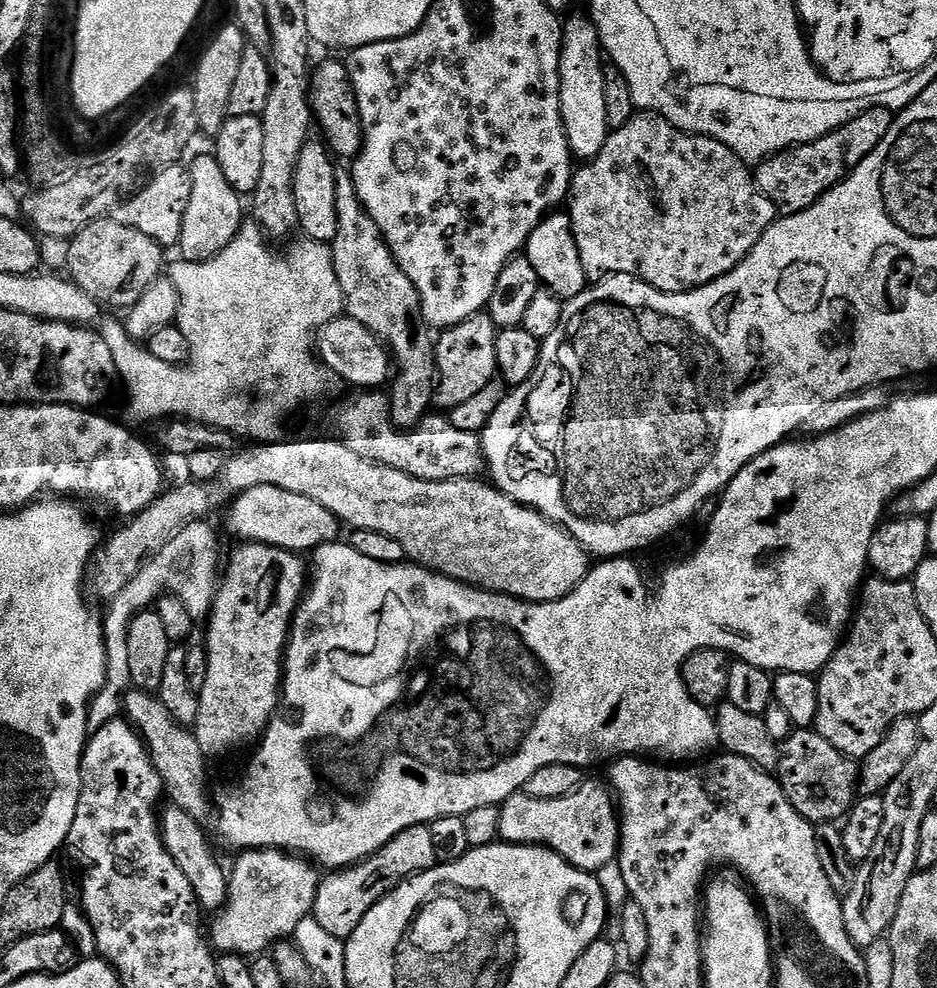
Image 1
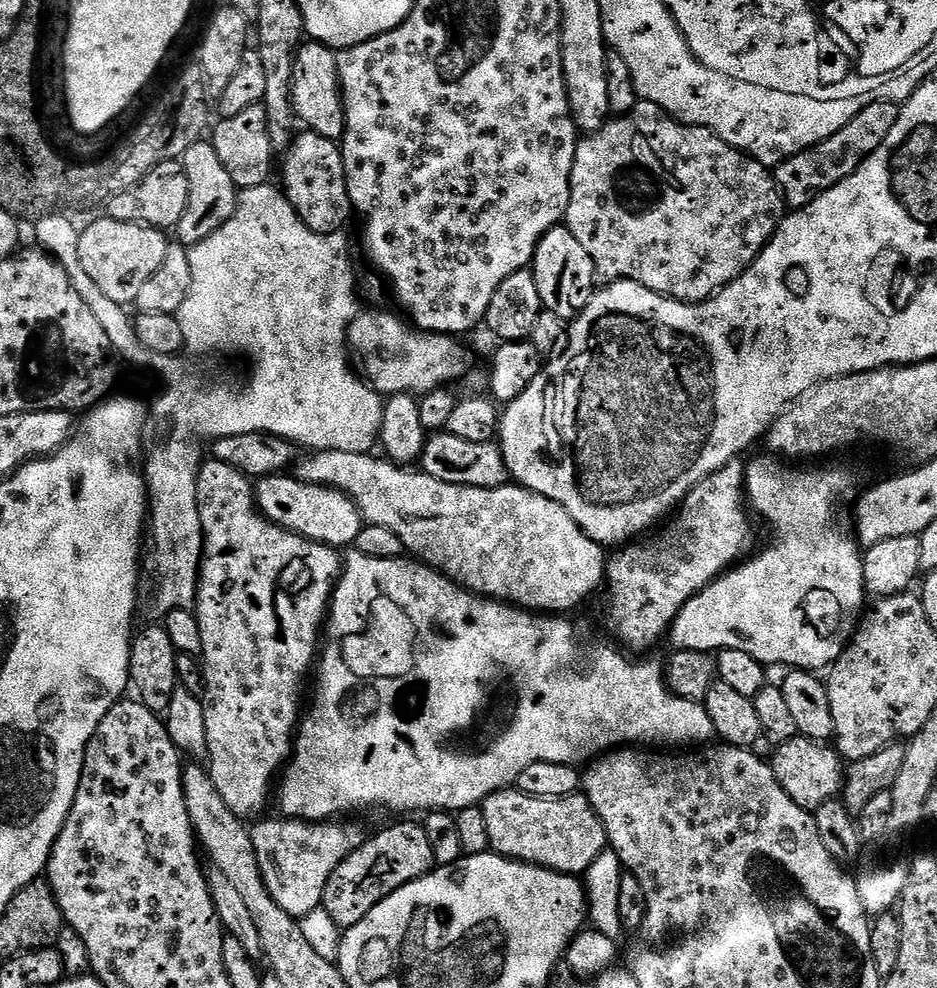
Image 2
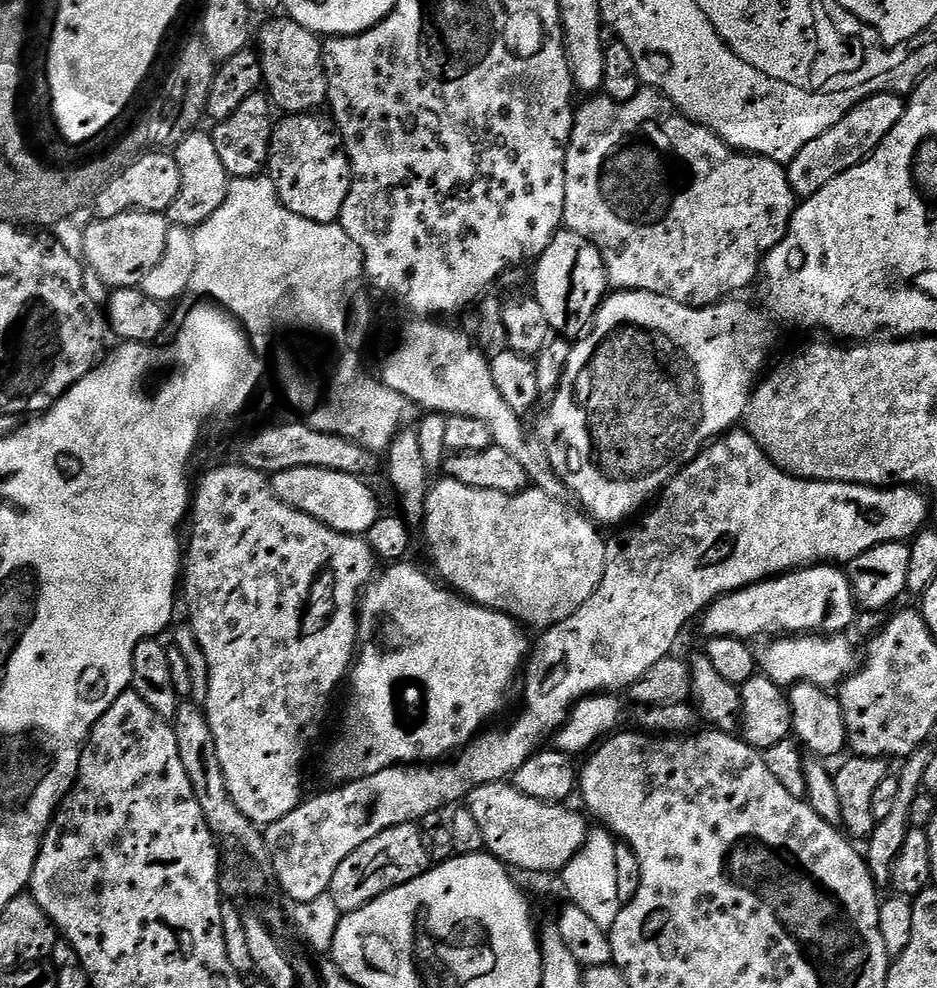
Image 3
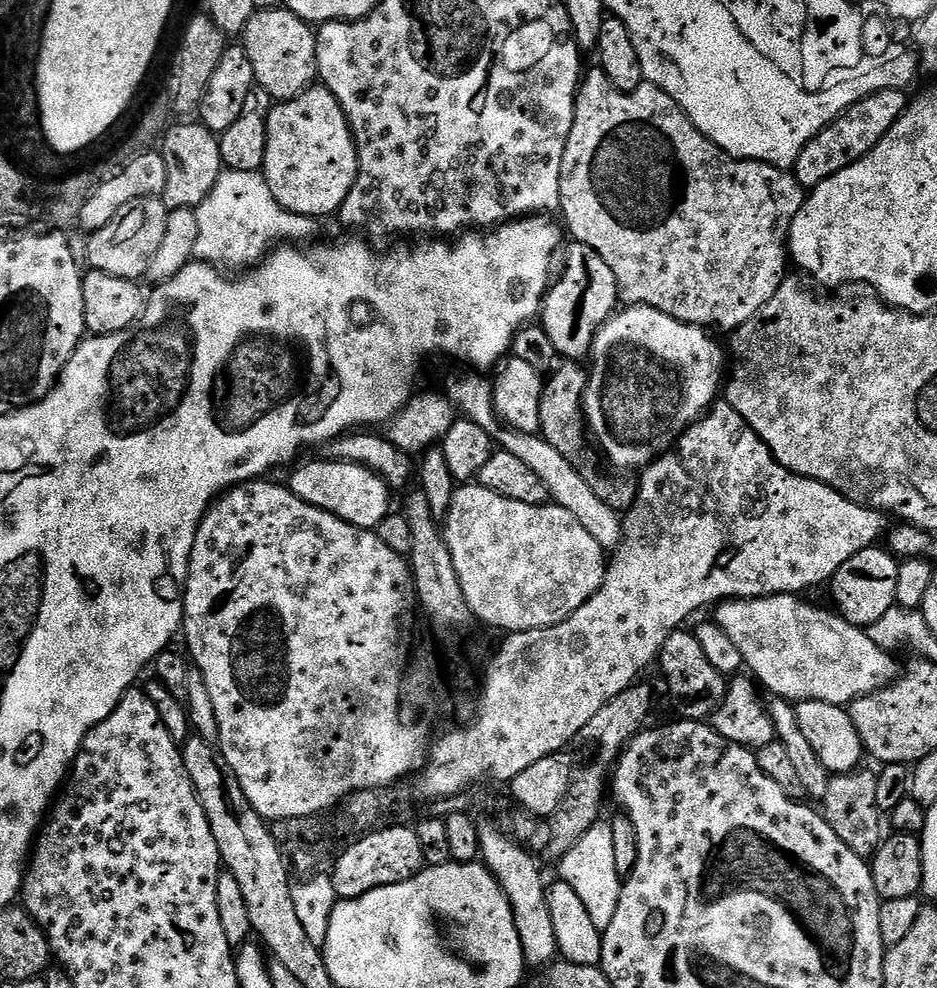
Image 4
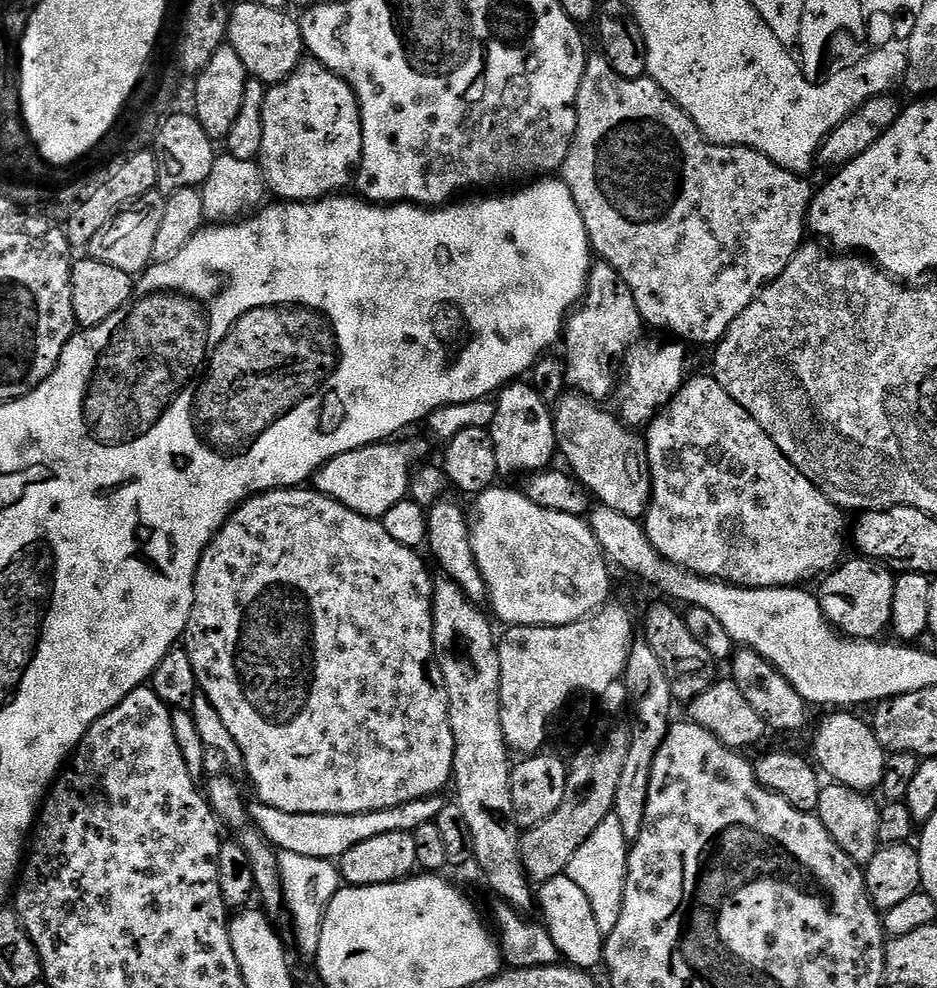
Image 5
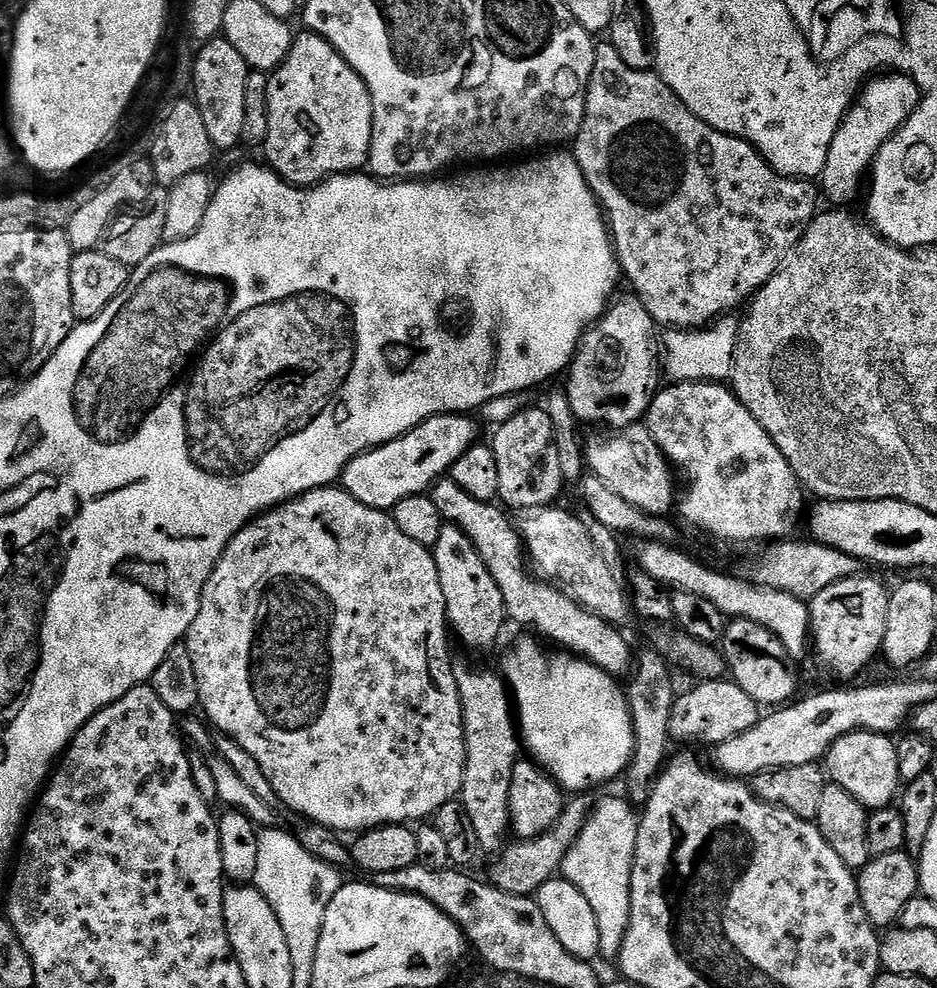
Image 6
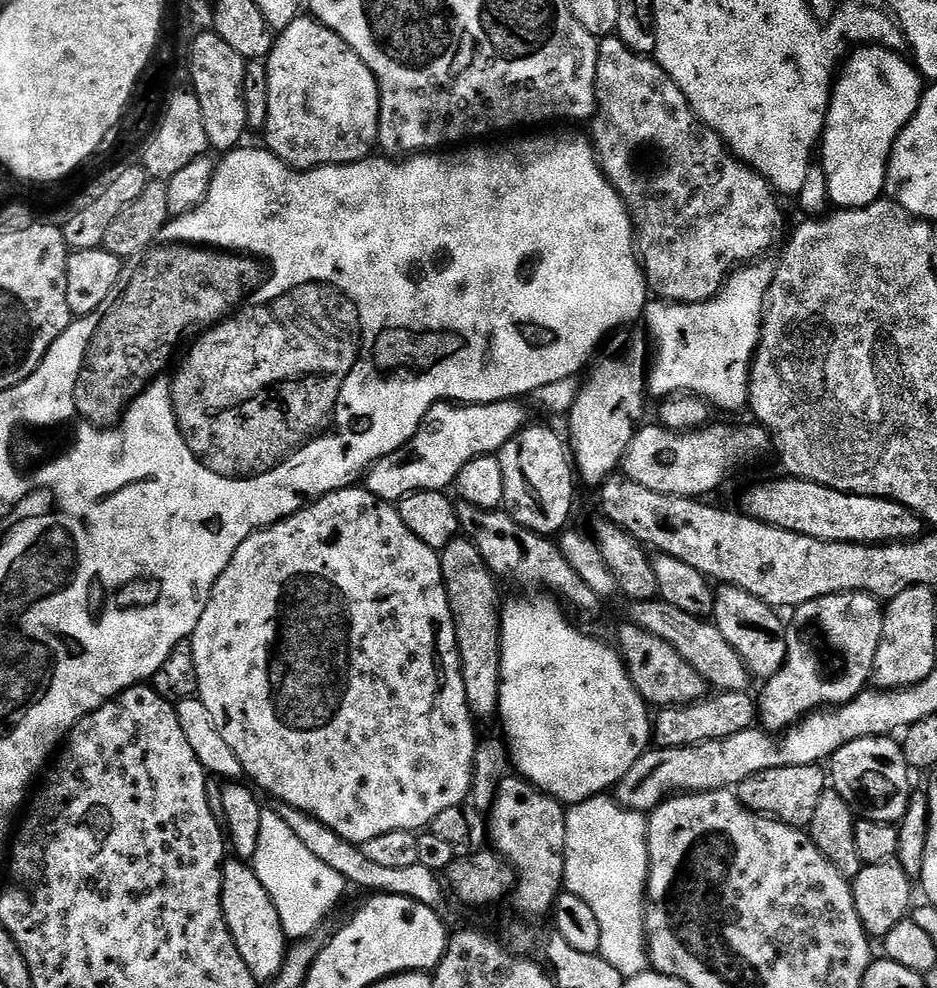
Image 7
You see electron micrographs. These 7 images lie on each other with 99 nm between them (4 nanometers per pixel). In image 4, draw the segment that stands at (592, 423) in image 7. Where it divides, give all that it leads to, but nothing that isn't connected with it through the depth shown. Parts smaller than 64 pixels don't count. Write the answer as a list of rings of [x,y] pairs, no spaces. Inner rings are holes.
[[[572,242],[569,245],[564,273],[544,295],[542,323],[554,342],[554,350],[558,350],[565,361],[580,362],[591,353],[592,340],[600,327],[617,311],[621,303],[620,287],[616,285],[614,270],[610,270],[602,254],[585,244]]]

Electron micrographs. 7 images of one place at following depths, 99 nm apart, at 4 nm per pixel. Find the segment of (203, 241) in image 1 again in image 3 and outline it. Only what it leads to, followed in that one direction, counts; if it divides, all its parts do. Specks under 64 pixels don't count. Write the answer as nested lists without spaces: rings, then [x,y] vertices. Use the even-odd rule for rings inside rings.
[[[207,131],[191,132],[182,142],[177,144],[174,155],[178,162],[178,171],[182,173],[182,186],[178,190],[178,198],[169,206],[166,213],[172,224],[195,230],[199,224],[206,222],[222,202],[226,202],[226,190],[230,179],[226,166],[222,166],[217,150]]]

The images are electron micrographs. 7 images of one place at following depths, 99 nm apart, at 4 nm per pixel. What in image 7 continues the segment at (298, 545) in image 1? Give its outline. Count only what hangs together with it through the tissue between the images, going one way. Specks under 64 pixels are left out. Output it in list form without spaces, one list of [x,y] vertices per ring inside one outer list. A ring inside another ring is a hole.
[[[498,400],[495,404],[462,405],[455,402],[435,404],[420,423],[409,444],[394,454],[386,454],[366,473],[366,487],[382,502],[399,502],[412,492],[438,492],[455,485],[458,470],[479,456],[491,456],[510,442],[529,423],[523,403]]]

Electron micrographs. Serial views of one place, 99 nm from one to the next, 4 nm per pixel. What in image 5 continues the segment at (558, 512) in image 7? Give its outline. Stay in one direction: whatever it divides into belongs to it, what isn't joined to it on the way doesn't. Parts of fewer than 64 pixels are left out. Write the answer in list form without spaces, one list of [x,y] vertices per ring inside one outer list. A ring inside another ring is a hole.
[[[513,382],[500,389],[494,400],[496,413],[494,422],[490,429],[492,441],[494,442],[494,454],[498,457],[498,470],[500,476],[516,476],[519,472],[531,474],[542,472],[549,467],[552,459],[557,459],[558,449],[556,446],[556,431],[554,430],[553,409],[538,394],[538,390],[533,388],[528,382]]]

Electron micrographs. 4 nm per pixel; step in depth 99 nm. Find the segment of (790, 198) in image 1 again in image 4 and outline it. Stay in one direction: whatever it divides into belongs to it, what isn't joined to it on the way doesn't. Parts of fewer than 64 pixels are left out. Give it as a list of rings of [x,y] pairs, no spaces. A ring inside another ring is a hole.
[[[902,88],[879,90],[849,106],[805,146],[802,154],[798,154],[794,169],[797,182],[805,190],[817,188],[822,182],[826,182],[826,178],[834,178],[838,170],[846,170],[846,166],[854,166],[854,162],[866,158],[866,154],[870,154],[870,150],[874,150],[874,146],[878,146],[878,142],[882,142],[882,138],[890,134],[890,126],[894,126],[894,122],[898,122],[898,118],[902,118],[902,114],[908,109],[908,94]]]

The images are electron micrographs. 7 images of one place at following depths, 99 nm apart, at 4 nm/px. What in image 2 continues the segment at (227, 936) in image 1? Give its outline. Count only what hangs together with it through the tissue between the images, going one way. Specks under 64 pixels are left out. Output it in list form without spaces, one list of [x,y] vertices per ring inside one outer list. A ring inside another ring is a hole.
[[[279,819],[264,820],[256,825],[253,823],[250,828],[252,841],[258,854],[262,878],[274,902],[278,902],[286,914],[299,918],[323,905],[330,874],[334,874],[341,862],[364,844],[366,832],[356,824],[344,824],[348,822]]]

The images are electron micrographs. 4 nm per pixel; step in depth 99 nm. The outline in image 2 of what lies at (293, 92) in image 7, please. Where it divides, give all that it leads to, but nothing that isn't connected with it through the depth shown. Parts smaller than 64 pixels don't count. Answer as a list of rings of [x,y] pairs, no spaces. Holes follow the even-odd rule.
[[[301,131],[293,136],[292,145],[283,153],[284,156],[284,184],[282,191],[284,197],[294,206],[298,218],[310,226],[318,234],[334,234],[344,232],[344,223],[353,219],[354,209],[352,199],[348,193],[348,179],[344,176],[344,154],[341,145],[330,138],[322,138],[317,132]]]

